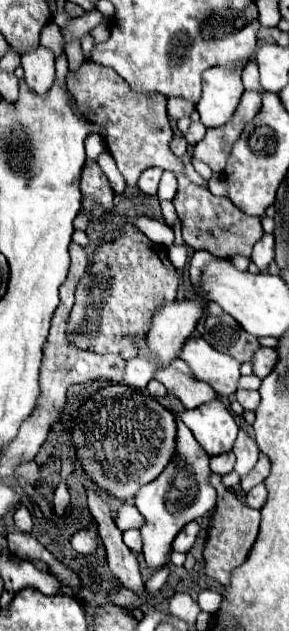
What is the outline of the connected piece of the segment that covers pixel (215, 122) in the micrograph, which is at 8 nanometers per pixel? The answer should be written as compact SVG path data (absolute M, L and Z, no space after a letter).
M221 66L209 68L203 74L203 94L197 104L201 122L207 128L217 128L231 122L245 88L241 72L227 72Z

